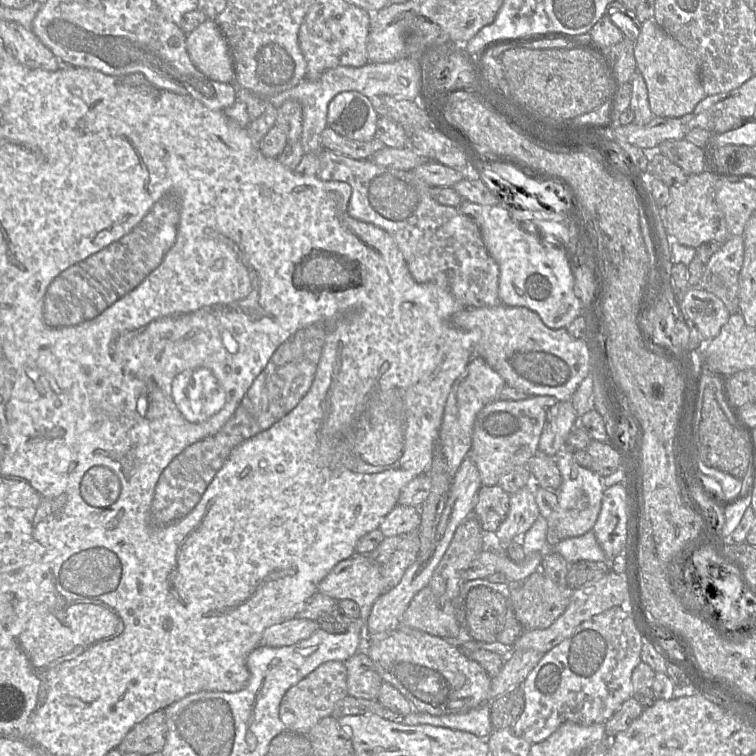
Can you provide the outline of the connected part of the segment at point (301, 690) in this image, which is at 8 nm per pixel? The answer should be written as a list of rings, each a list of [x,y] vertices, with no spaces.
[[[327,661],[286,691],[280,703],[279,717],[285,730],[307,735],[321,719],[331,716],[336,703],[347,695],[347,670],[344,662]]]

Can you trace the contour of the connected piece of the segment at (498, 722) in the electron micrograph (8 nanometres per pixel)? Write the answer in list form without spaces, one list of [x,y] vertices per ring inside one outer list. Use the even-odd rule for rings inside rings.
[[[522,684],[492,700],[489,704],[493,730],[511,728],[524,709],[524,700]]]

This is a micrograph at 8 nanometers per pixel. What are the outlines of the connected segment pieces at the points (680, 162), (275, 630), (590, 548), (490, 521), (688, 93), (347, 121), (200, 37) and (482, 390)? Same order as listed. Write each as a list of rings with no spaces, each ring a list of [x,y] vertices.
[[[685,139],[665,140],[657,146],[655,151],[679,166],[687,176],[705,171],[702,148]]]
[[[293,617],[267,628],[259,646],[290,646],[307,639],[318,629],[319,624],[316,620]]]
[[[592,530],[581,536],[563,540],[548,537],[548,548],[560,554],[568,564],[580,560],[597,562],[608,561]]]
[[[498,484],[482,486],[478,492],[474,514],[486,535],[493,535],[505,520],[510,507],[510,494]]]
[[[654,17],[642,23],[640,35],[634,43],[634,56],[637,70],[645,80],[654,116],[677,118],[689,114],[707,96],[695,56],[663,30]]]
[[[357,91],[337,94],[328,105],[327,127],[351,140],[375,138],[378,116],[371,101]]]
[[[206,20],[186,37],[186,48],[195,67],[208,79],[235,82],[230,47],[214,20]]]
[[[472,357],[465,371],[454,382],[446,401],[439,431],[439,442],[452,477],[470,452],[474,423],[478,413],[488,403],[498,399],[498,393],[505,385],[504,379],[481,357]]]

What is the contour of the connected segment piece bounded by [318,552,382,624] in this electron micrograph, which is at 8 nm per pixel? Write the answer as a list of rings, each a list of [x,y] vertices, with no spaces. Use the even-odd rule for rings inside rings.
[[[355,552],[335,565],[319,583],[318,591],[338,601],[343,599],[355,601],[360,610],[359,620],[364,624],[369,617],[374,602],[382,594],[381,566],[374,562],[369,554]]]

